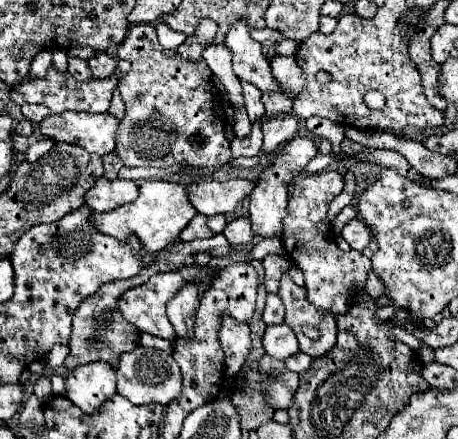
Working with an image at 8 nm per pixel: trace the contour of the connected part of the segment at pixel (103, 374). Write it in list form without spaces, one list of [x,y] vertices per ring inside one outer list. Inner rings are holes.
[[[108,363],[76,367],[66,379],[66,397],[84,413],[96,413],[112,395],[116,395],[116,369]]]

